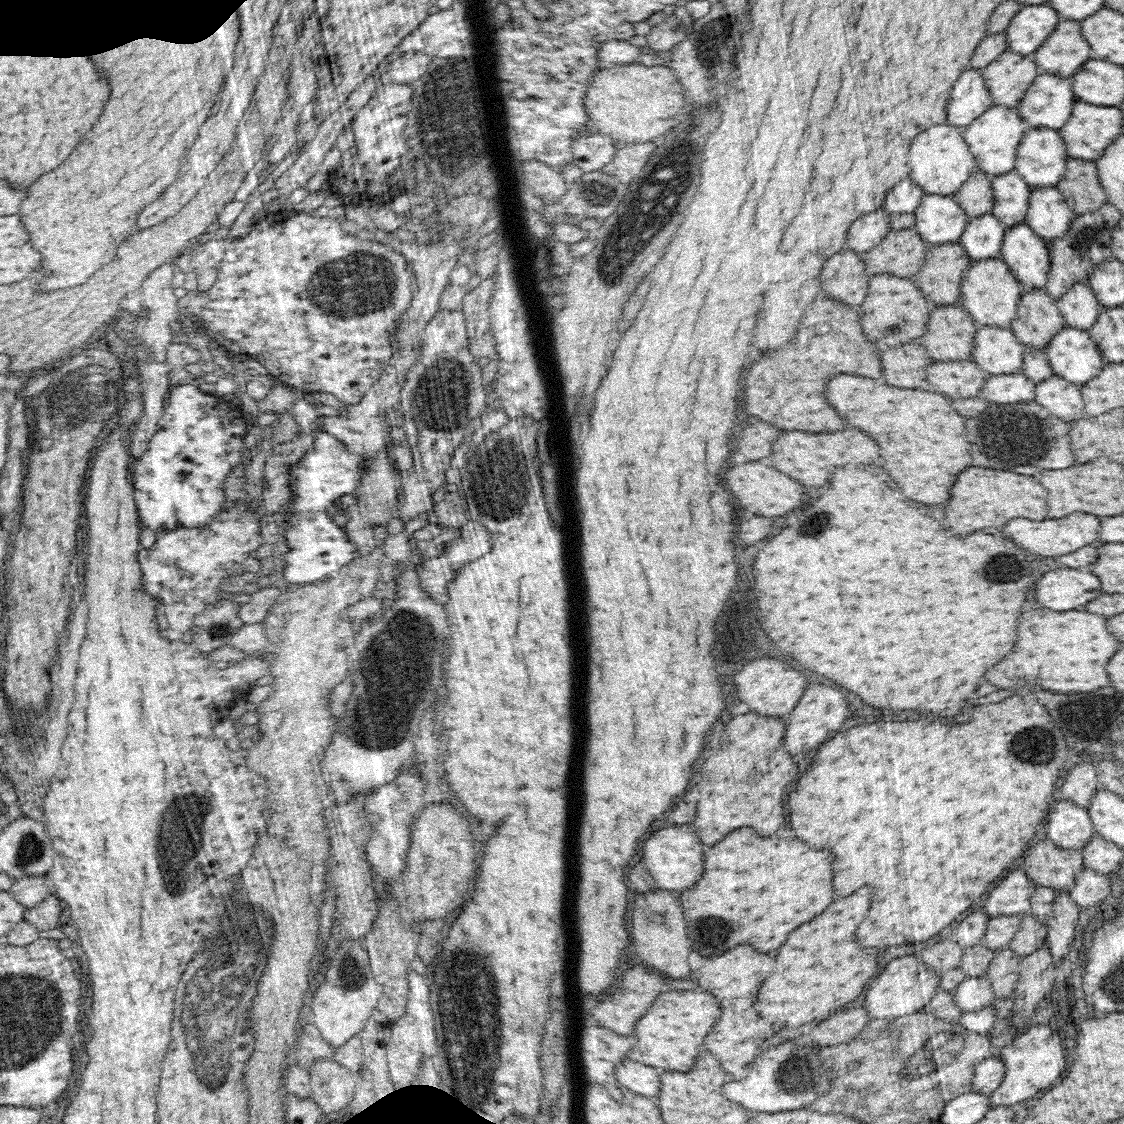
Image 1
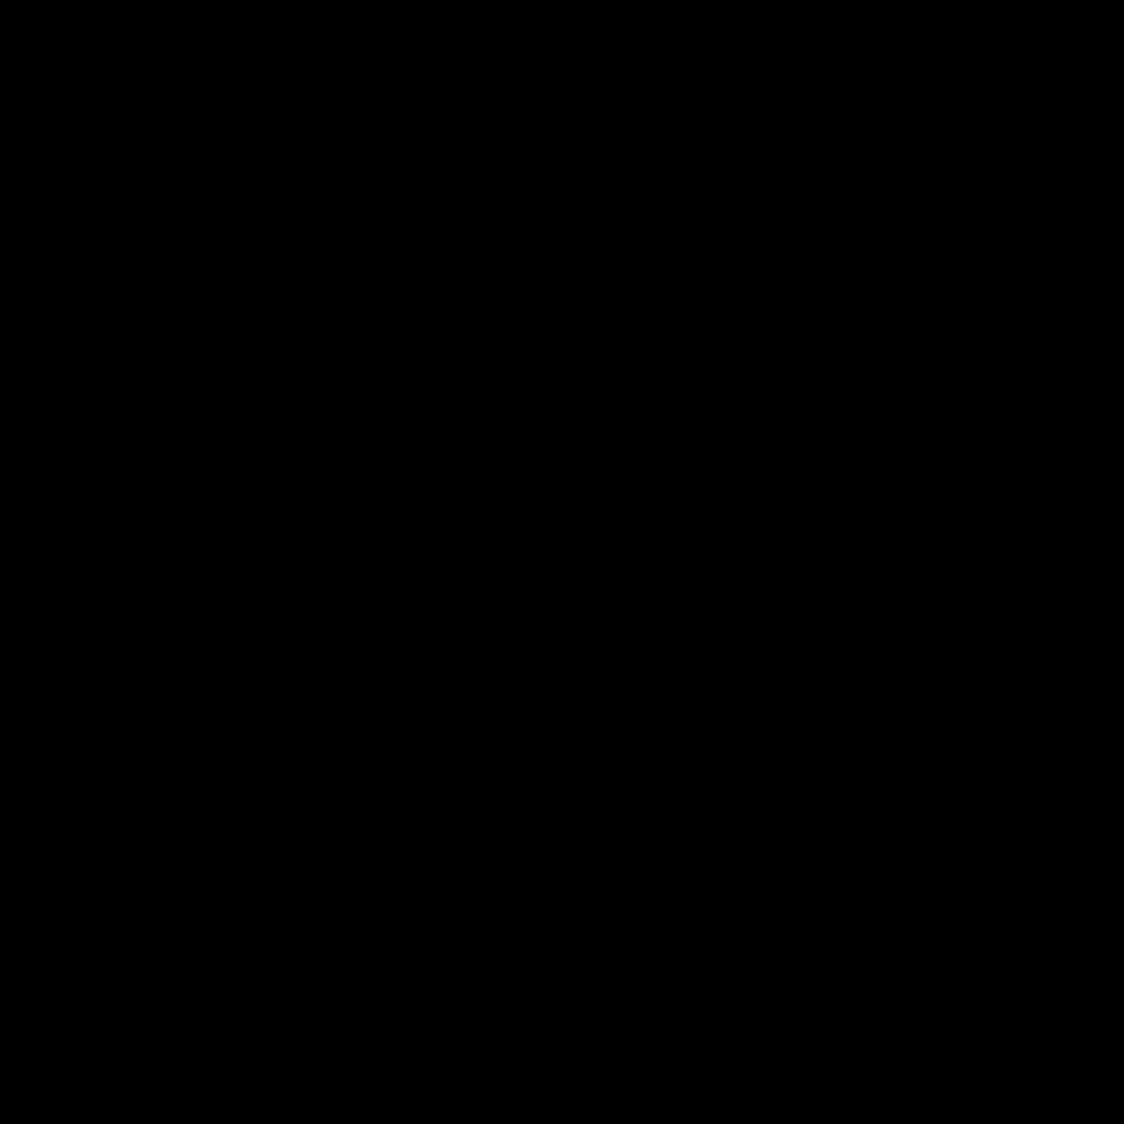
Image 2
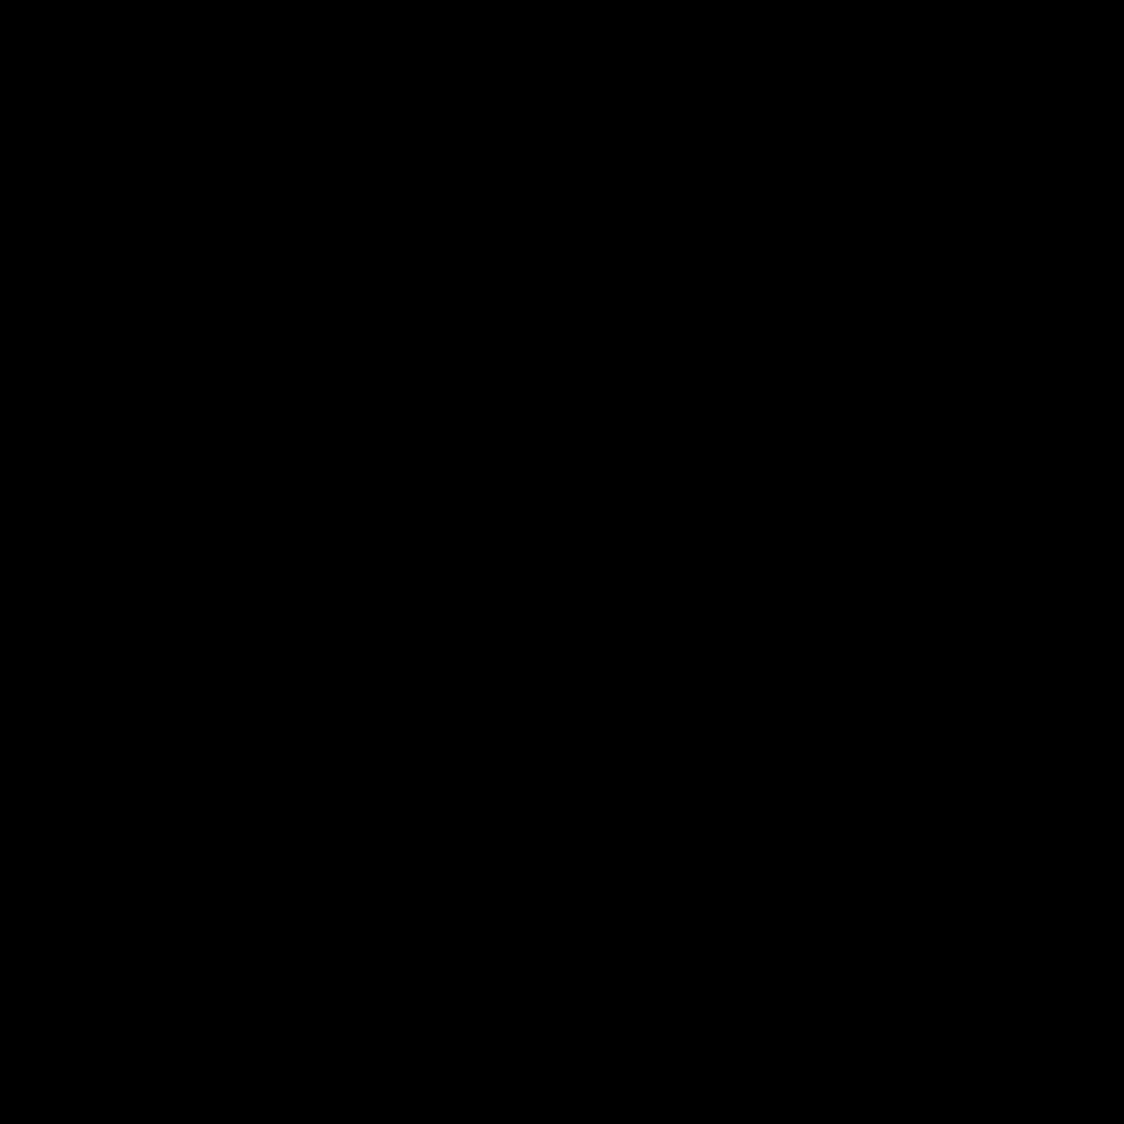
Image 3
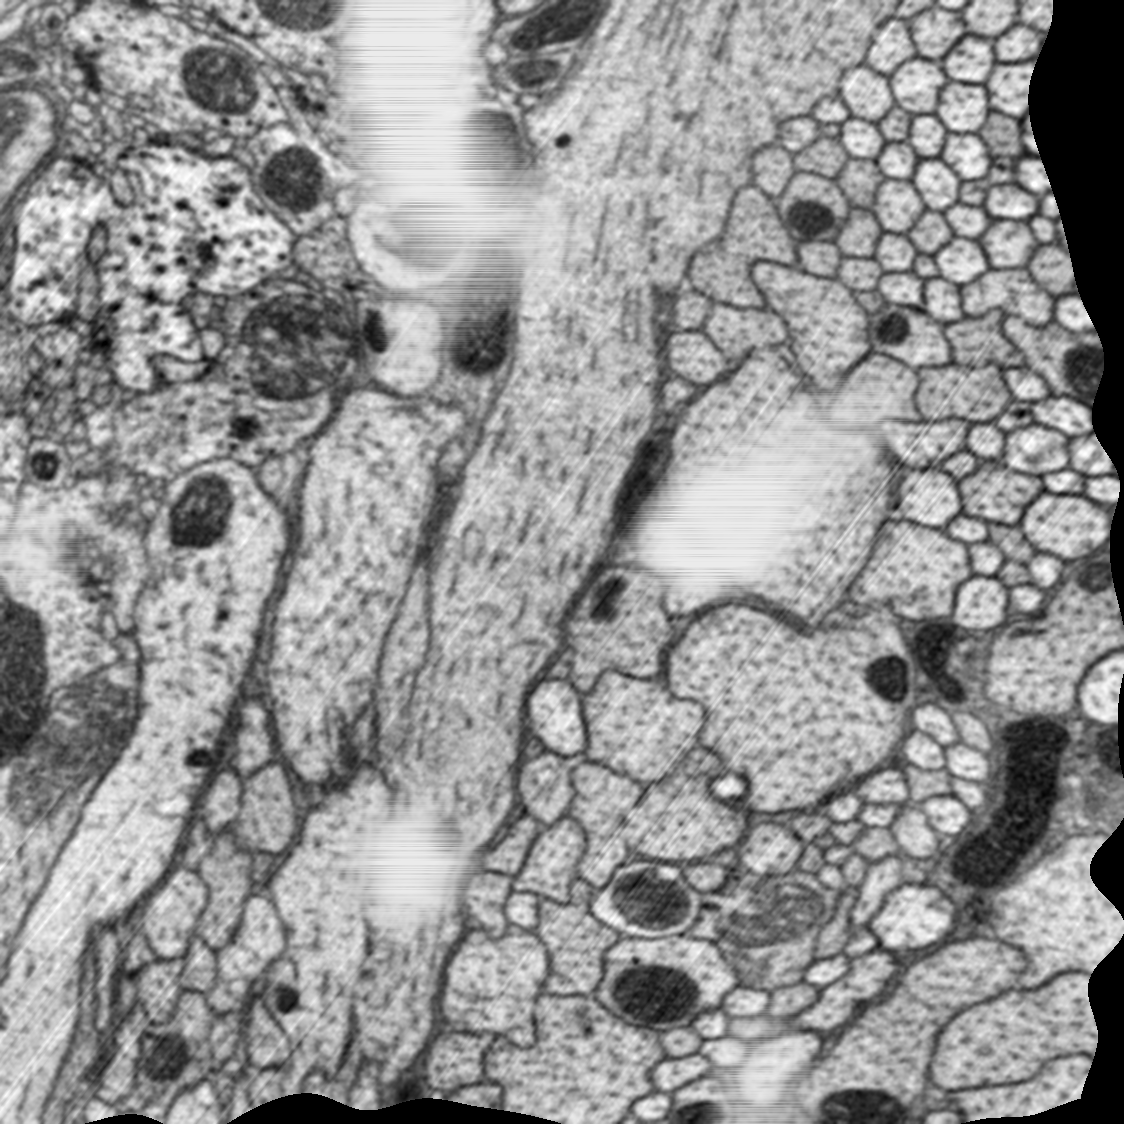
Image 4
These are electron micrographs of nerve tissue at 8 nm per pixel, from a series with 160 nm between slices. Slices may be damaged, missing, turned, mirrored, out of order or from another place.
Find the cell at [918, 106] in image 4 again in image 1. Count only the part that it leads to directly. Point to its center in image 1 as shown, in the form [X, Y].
[994, 138]

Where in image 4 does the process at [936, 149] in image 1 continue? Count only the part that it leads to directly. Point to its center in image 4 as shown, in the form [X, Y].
[867, 95]

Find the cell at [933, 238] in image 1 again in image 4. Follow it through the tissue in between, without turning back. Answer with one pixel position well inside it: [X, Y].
[862, 139]

